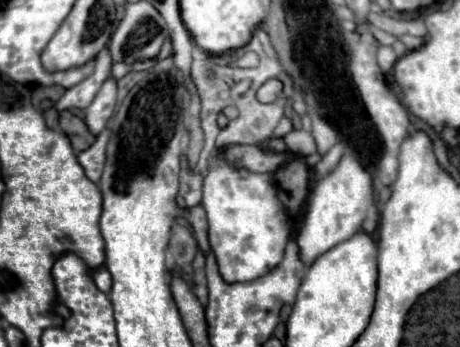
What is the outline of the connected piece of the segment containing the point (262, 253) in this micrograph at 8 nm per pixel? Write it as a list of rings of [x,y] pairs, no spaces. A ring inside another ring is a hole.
[[[222,155],[210,157],[210,173],[204,179],[202,203],[210,223],[210,229],[208,229],[210,247],[216,253],[220,275],[228,283],[254,281],[266,275],[266,271],[272,271],[282,261],[284,245],[288,243],[288,237],[292,233],[292,221],[284,213],[282,203],[278,203],[278,197],[274,195],[274,185],[270,183],[270,179],[272,179],[272,173],[250,173],[246,169],[234,169],[222,159]]]

